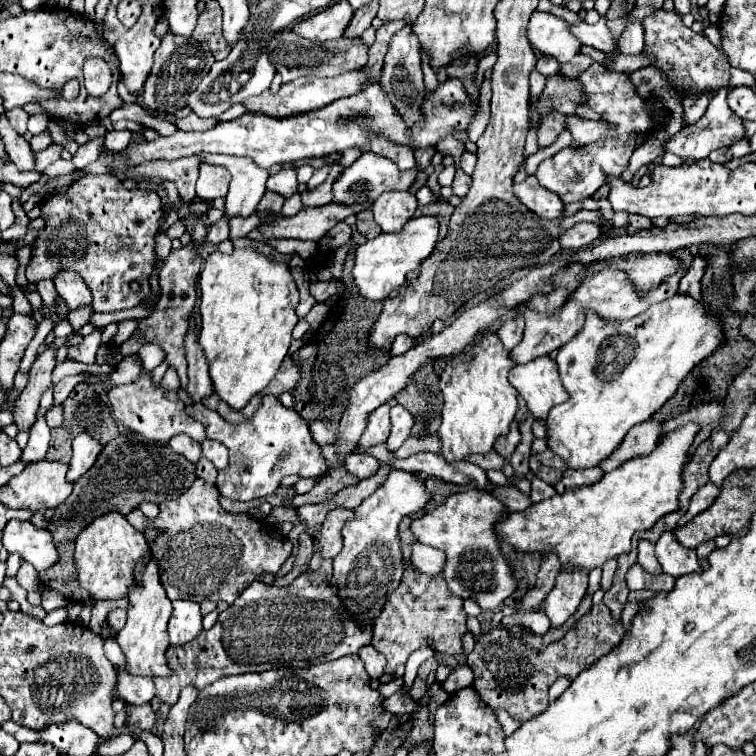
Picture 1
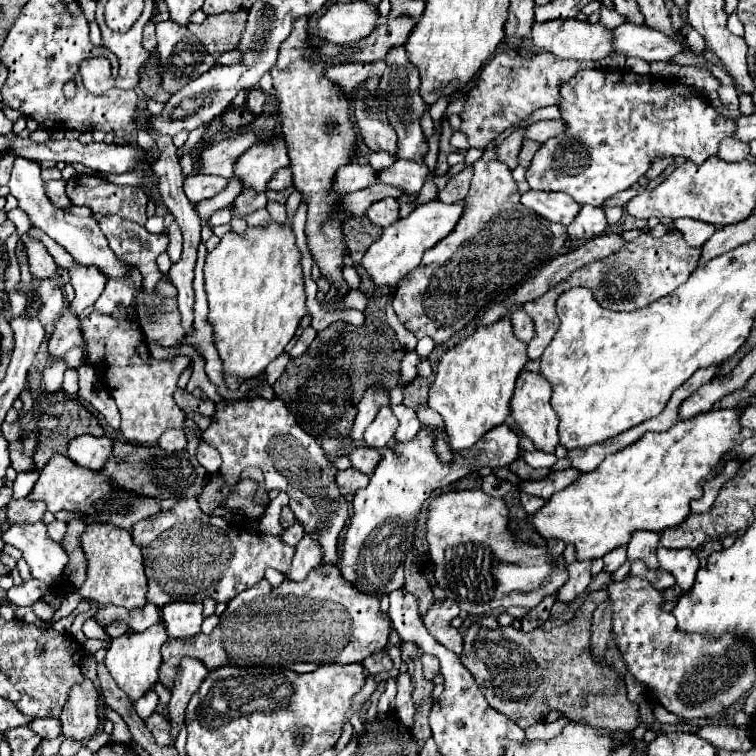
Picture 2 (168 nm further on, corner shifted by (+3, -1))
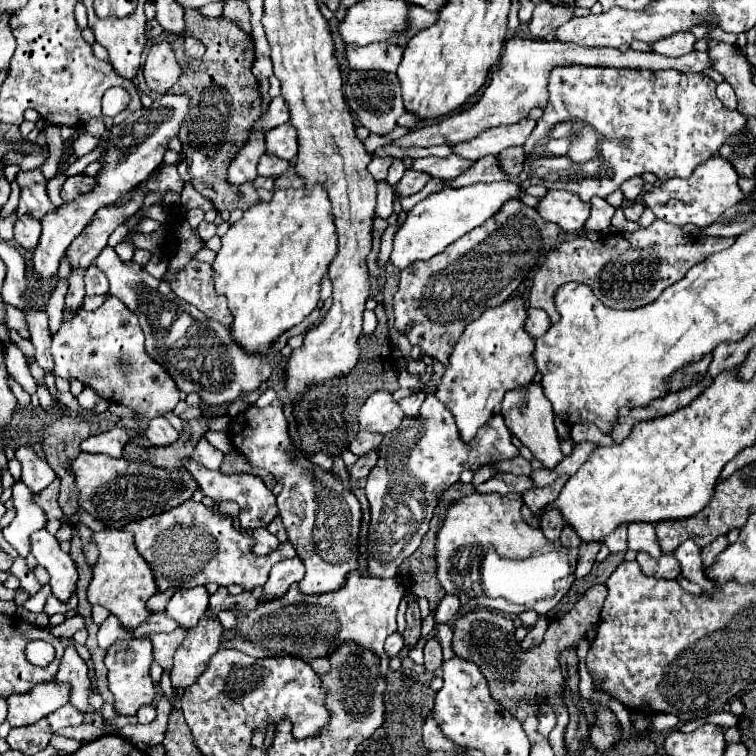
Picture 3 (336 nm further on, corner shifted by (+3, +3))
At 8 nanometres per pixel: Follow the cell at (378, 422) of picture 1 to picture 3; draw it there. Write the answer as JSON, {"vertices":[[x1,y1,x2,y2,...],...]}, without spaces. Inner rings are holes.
{"vertices":[[387,390,373,392,367,398,367,402,361,406,357,416,359,416,361,430,379,432,379,434,393,432,405,418,403,410,399,408,399,404,393,400,391,392,387,392]]}

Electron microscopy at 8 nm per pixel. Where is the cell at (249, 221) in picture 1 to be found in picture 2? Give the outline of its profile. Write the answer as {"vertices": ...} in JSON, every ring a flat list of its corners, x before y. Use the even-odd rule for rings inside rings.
{"vertices":[[239,194,239,198,231,204,231,208,233,208,233,216,243,220,247,214,265,208,265,204,267,204,265,194]]}

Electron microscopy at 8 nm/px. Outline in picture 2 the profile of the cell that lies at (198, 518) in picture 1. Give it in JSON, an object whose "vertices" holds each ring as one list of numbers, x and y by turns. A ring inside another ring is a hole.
{"vertices":[[197,498,179,500,173,508,161,510,153,518,145,518,133,526,133,540,141,546,145,558,145,574,149,582,147,602,157,606,165,606,167,602,201,602,205,598,213,598,215,602,229,602,239,592,251,588,263,578,267,568,275,568,279,572,287,572,295,554,295,548,285,544,279,536,267,536,249,532,245,528,237,528,235,524,227,522,223,516,205,514]]}

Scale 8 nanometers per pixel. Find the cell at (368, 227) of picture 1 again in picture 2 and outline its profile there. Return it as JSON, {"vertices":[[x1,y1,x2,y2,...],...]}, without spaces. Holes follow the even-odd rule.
{"vertices":[[367,216,349,218,343,224,343,232,345,232,345,242,351,252,353,262,359,262,363,252,367,250,367,246,381,236,381,228,375,226,373,222,369,222]]}

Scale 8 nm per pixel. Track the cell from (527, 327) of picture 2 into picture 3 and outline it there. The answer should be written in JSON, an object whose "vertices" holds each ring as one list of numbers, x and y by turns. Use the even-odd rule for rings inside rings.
{"vertices":[[529,308,527,310,529,318,527,318,527,332,533,336,533,338,539,338,541,334,545,334,545,330,551,328,551,320,547,316,545,310,537,310,537,308]]}

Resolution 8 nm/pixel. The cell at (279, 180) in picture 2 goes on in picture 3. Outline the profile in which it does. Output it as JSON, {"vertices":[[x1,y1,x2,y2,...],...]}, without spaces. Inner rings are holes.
{"vertices":[[263,154,261,160,259,160,259,164,257,164,259,176,267,176,267,178,277,178,277,176,281,176,287,168,289,168,289,162,281,160,281,158,273,158,271,154]]}

